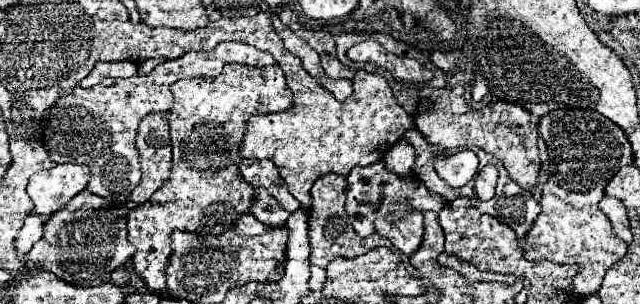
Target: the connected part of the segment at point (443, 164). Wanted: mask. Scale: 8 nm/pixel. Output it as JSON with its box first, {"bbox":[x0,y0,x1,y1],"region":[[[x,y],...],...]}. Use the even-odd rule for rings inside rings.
{"bbox":[434,149,478,187],"region":[[[466,149],[456,155],[436,157],[434,166],[439,176],[451,187],[466,185],[478,170],[478,157]]]}

